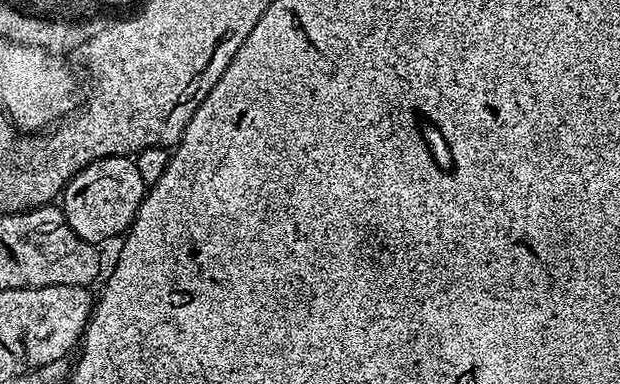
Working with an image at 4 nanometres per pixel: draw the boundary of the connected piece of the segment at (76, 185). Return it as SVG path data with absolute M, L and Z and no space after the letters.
M110 154L88 163L70 177L70 183L62 187L60 205L72 232L76 232L80 240L101 244L109 238L125 235L146 198L147 189L133 157Z

